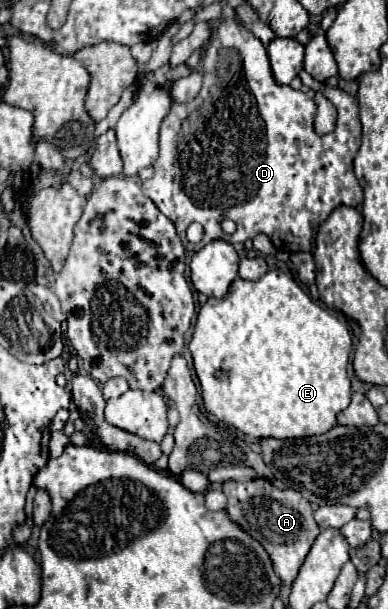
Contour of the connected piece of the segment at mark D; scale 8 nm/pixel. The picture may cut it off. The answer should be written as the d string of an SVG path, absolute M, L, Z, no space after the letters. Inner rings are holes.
M224 21L218 27L218 35L206 53L210 53L210 57L218 57L216 83L210 87L210 97L202 103L200 109L190 115L186 111L186 103L172 103L172 109L160 129L160 157L152 165L154 177L142 183L144 195L150 197L154 205L174 223L188 251L200 251L214 239L228 241L236 251L242 251L242 245L248 239L254 239L258 233L268 235L278 251L310 251L314 237L312 233L320 223L324 223L334 207L356 207L362 203L362 187L354 175L352 165L354 155L360 147L358 99L338 87L324 85L322 93L338 109L338 119L332 133L318 137L312 127L316 93L312 89L296 91L288 85L276 85L262 41L256 39L246 27L240 23ZM224 219L232 219L238 225L238 231L234 235L222 231ZM194 221L204 227L204 237L200 243L190 243L186 239L186 229Z

